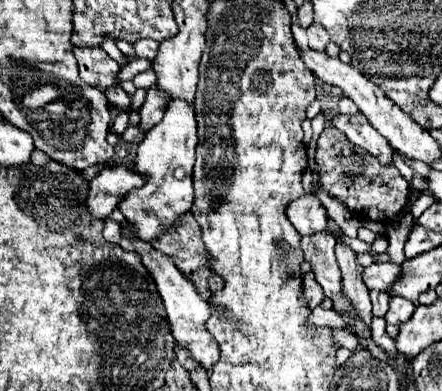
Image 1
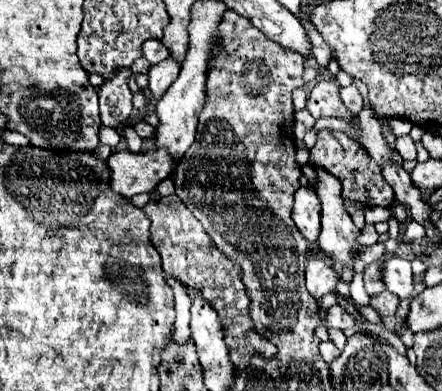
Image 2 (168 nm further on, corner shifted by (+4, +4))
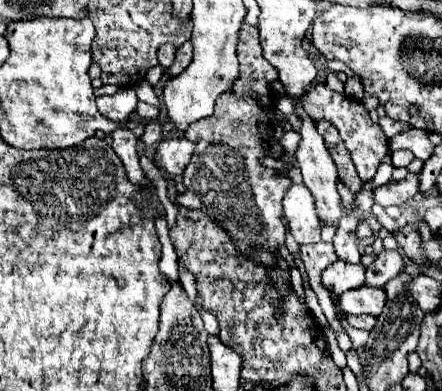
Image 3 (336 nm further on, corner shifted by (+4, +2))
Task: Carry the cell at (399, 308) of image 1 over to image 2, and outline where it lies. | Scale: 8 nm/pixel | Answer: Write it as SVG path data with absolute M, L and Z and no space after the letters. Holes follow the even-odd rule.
M384 290L380 296L372 296L372 298L370 298L370 306L372 306L382 318L394 314L396 308L398 308L398 302L400 302L400 298L398 298L398 296L392 296L392 292L388 292L388 290Z

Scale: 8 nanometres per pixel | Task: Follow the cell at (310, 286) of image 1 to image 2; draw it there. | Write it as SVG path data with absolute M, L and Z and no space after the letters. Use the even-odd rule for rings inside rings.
M314 258L306 266L306 288L314 298L320 298L332 292L338 284L338 274L324 260Z

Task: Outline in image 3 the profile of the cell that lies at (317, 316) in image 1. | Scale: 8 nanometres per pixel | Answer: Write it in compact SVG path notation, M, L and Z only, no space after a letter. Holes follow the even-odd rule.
M346 314L346 322L354 328L362 328L362 330L372 330L374 324L376 324L376 318L374 316L368 316L368 314L360 314L360 316L352 316L352 314Z

